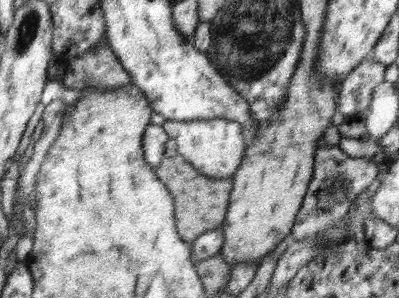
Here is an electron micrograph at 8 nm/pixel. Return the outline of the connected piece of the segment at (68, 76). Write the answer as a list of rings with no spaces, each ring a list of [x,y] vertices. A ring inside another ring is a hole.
[[[109,42],[89,48],[70,61],[62,84],[67,89],[84,90],[89,86],[119,88],[131,84],[130,74],[110,48]]]

